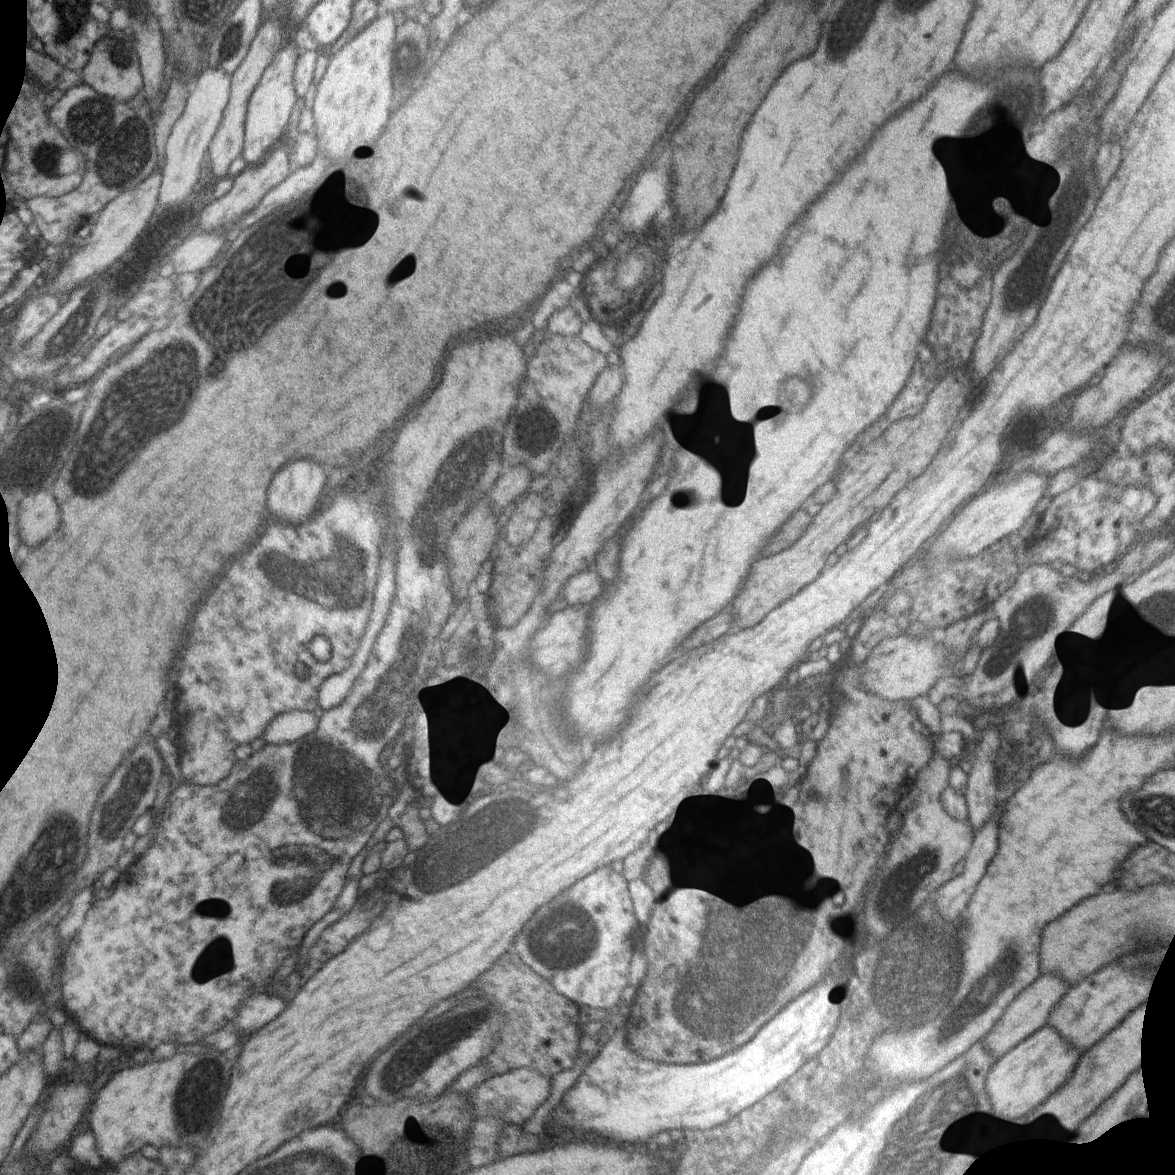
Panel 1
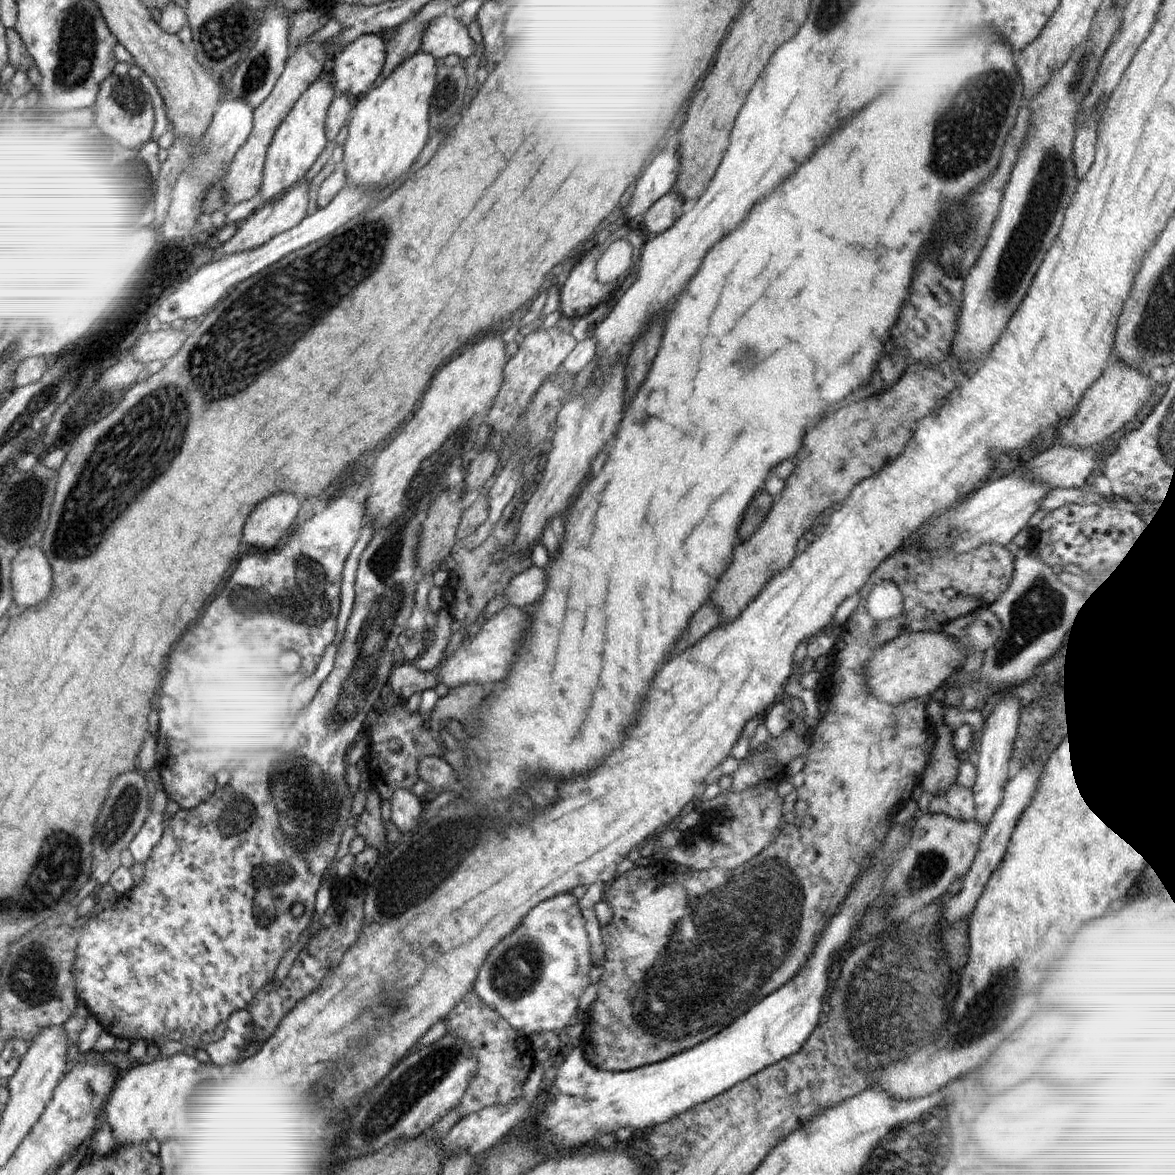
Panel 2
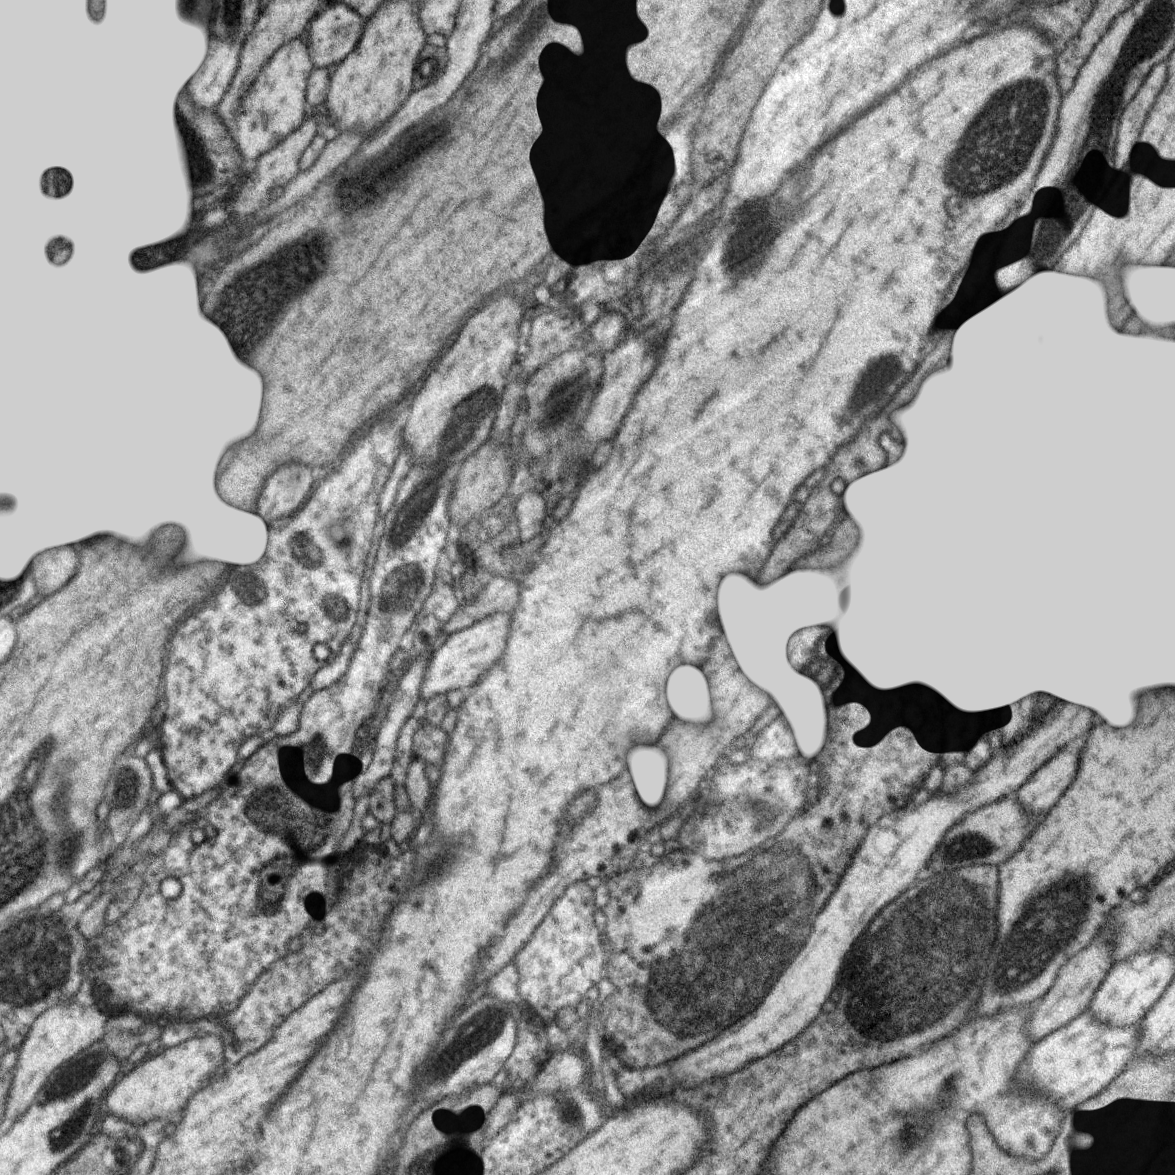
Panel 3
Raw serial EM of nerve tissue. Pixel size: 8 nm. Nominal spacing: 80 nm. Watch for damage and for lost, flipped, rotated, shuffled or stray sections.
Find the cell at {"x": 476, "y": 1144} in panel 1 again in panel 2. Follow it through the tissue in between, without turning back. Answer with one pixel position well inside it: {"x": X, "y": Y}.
{"x": 455, "y": 1173}

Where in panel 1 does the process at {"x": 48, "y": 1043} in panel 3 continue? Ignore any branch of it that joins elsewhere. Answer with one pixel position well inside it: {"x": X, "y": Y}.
{"x": 11, "y": 1097}

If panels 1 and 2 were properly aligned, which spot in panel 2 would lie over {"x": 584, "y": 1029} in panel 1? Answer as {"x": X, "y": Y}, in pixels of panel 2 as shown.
{"x": 535, "y": 1061}

